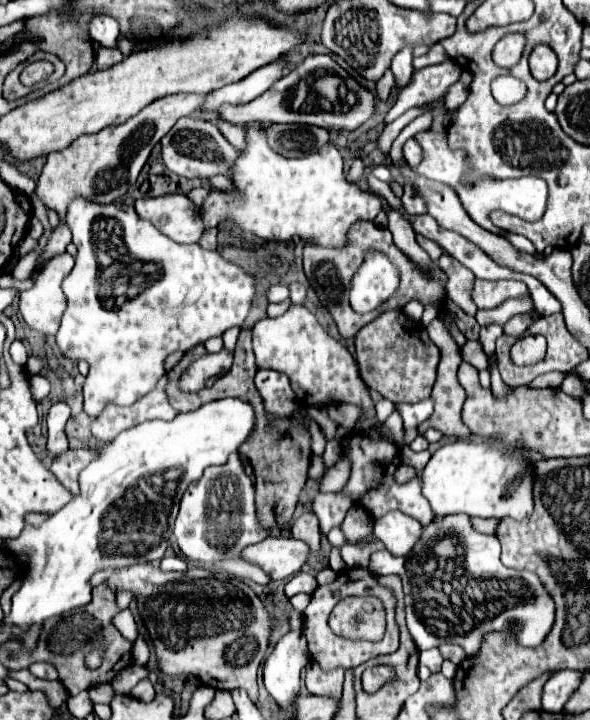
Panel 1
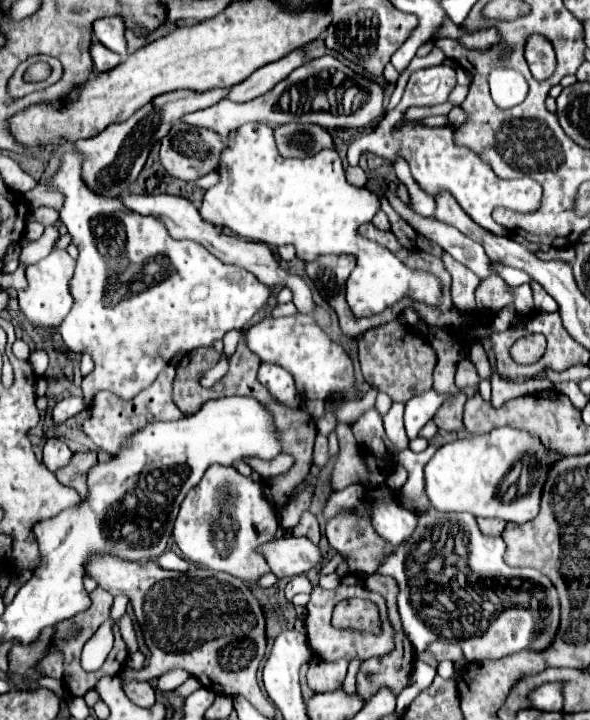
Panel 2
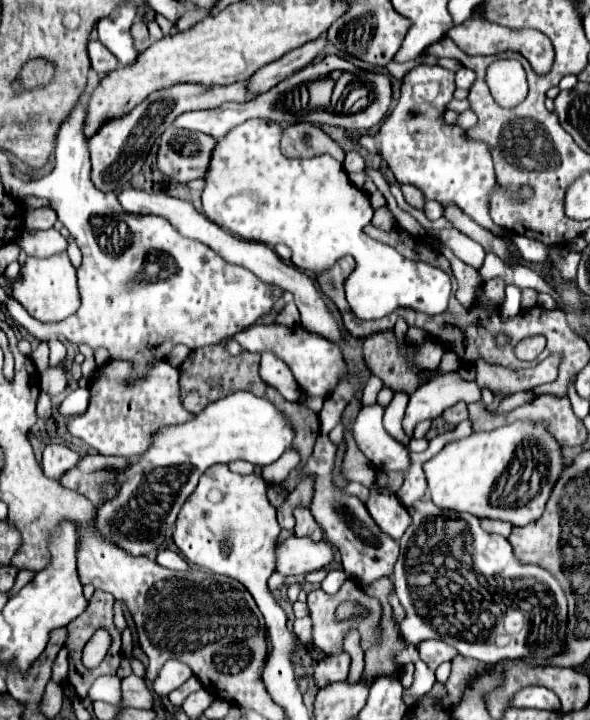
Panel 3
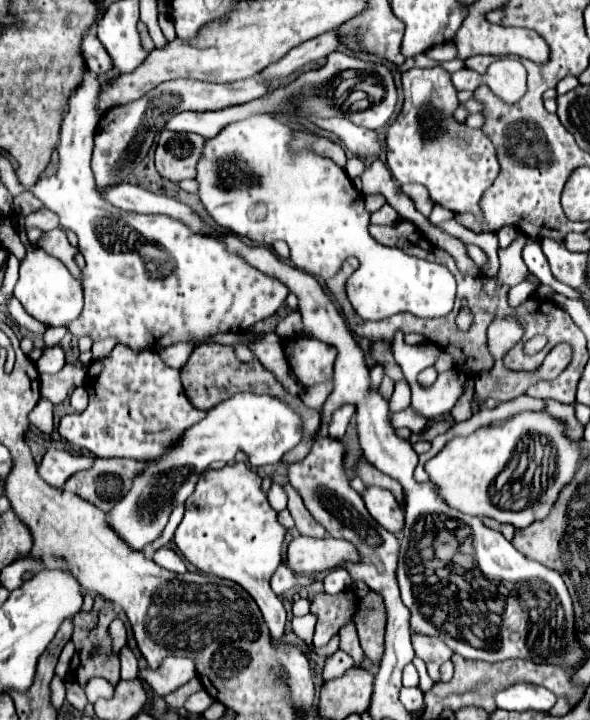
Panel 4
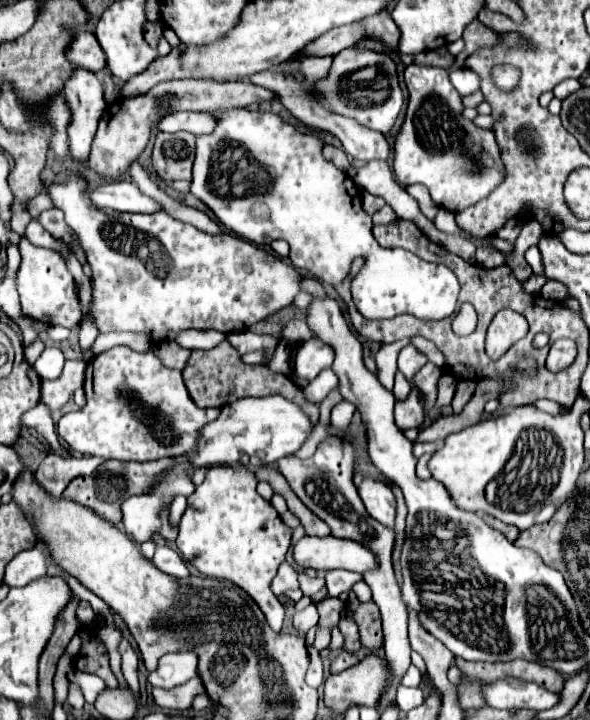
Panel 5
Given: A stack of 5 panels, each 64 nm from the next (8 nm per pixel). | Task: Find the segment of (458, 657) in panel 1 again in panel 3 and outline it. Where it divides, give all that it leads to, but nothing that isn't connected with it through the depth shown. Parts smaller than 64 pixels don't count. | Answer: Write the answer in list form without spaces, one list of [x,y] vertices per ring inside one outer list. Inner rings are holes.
[[[424,640],[424,642],[420,642],[418,652],[420,652],[420,658],[428,664],[430,670],[436,670],[442,662],[452,660],[458,654],[456,648],[444,644],[440,640]]]

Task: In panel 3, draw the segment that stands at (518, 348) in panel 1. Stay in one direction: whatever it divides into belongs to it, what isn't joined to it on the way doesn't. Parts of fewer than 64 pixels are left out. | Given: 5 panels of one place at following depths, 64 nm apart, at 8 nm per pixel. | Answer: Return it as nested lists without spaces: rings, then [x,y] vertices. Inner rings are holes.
[[[532,336],[532,338],[524,338],[518,342],[518,348],[516,348],[516,356],[520,360],[534,360],[546,346],[546,338],[544,336]]]

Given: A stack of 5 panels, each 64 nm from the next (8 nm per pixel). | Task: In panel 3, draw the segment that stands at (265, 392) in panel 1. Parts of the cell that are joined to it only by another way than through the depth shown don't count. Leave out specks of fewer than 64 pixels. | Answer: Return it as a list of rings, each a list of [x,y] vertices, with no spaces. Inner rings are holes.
[[[264,352],[262,354],[262,380],[268,382],[270,386],[274,386],[284,398],[296,402],[300,398],[300,386],[296,384],[292,372],[288,366],[284,366],[284,360],[280,360],[278,356],[272,356],[272,352]]]

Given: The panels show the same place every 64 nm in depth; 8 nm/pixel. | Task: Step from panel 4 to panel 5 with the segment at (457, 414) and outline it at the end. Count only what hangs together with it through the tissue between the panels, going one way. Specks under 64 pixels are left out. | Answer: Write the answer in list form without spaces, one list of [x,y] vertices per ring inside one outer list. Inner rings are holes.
[[[460,382],[460,384],[458,384],[458,390],[456,390],[454,400],[452,400],[452,408],[454,408],[456,414],[458,414],[458,412],[466,406],[466,402],[472,398],[474,388],[476,388],[474,382]]]

